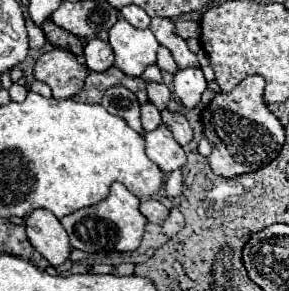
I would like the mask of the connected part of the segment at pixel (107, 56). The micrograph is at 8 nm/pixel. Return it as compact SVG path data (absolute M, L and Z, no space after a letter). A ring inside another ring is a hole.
M91 39L85 45L85 61L91 71L107 71L113 65L113 49L109 41Z

